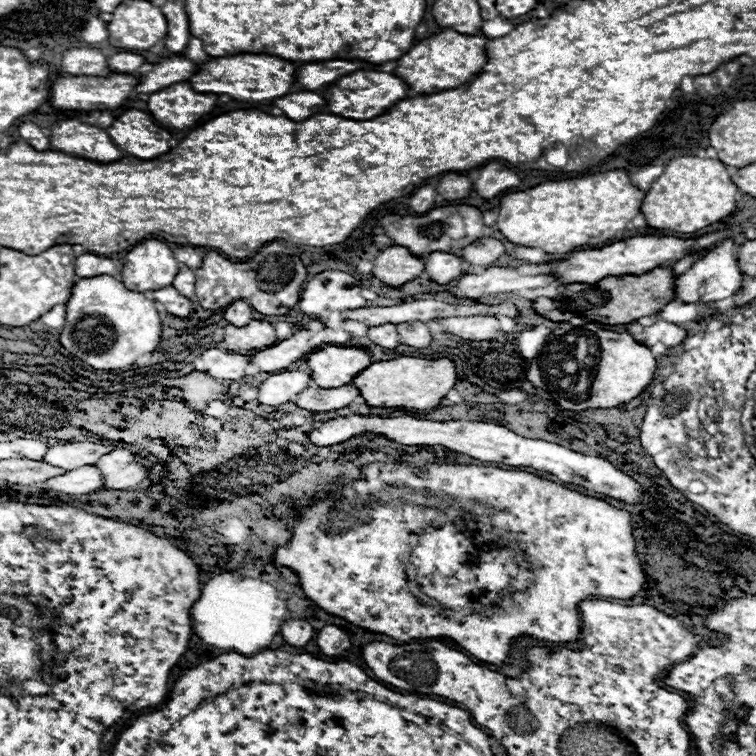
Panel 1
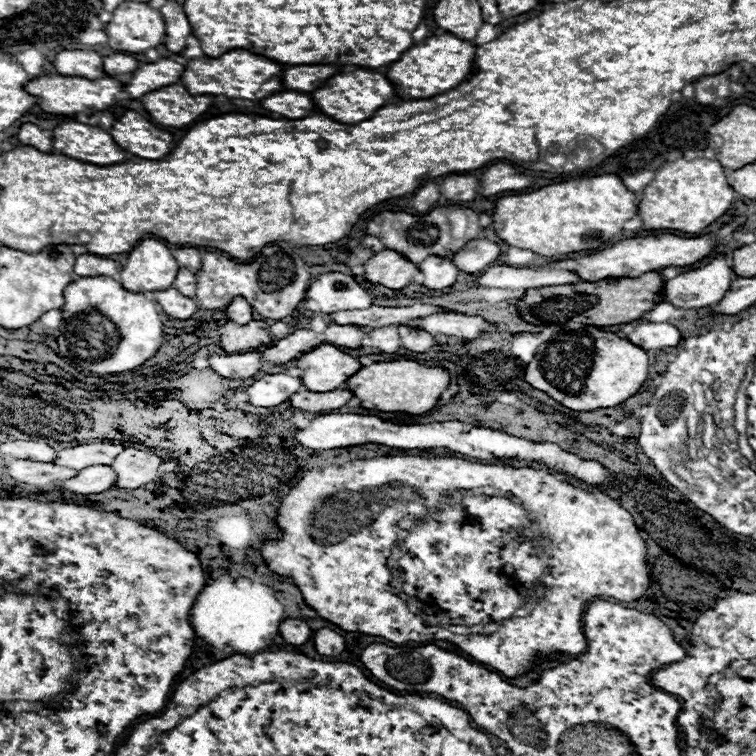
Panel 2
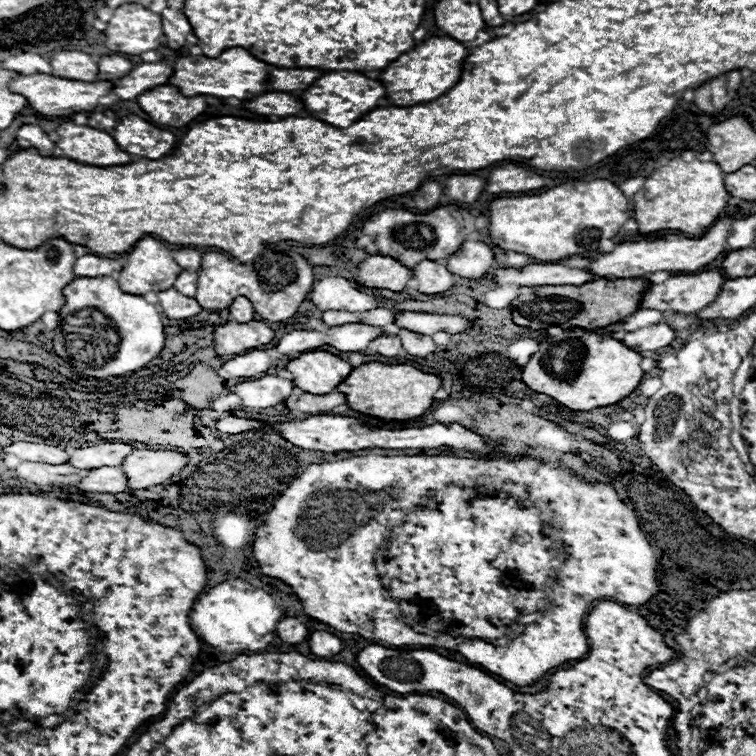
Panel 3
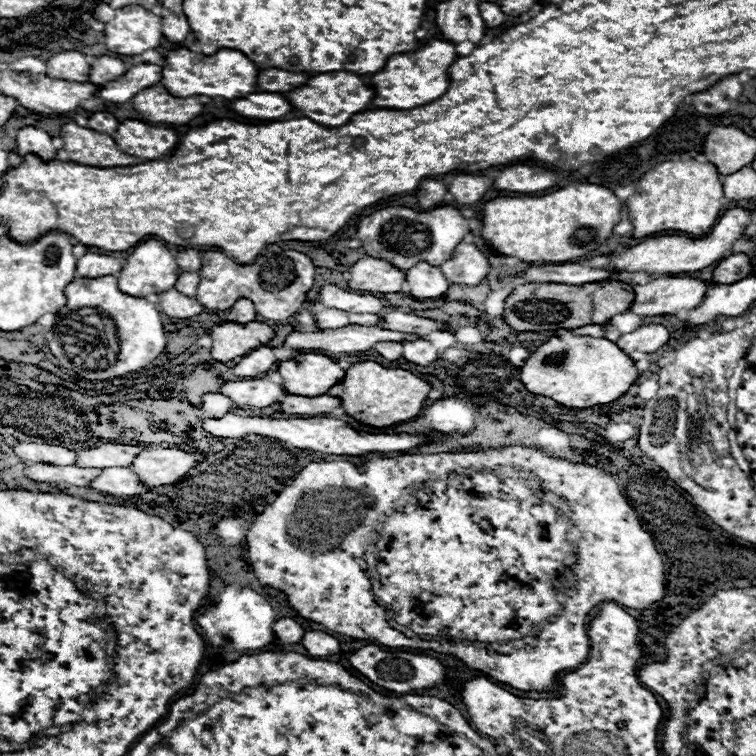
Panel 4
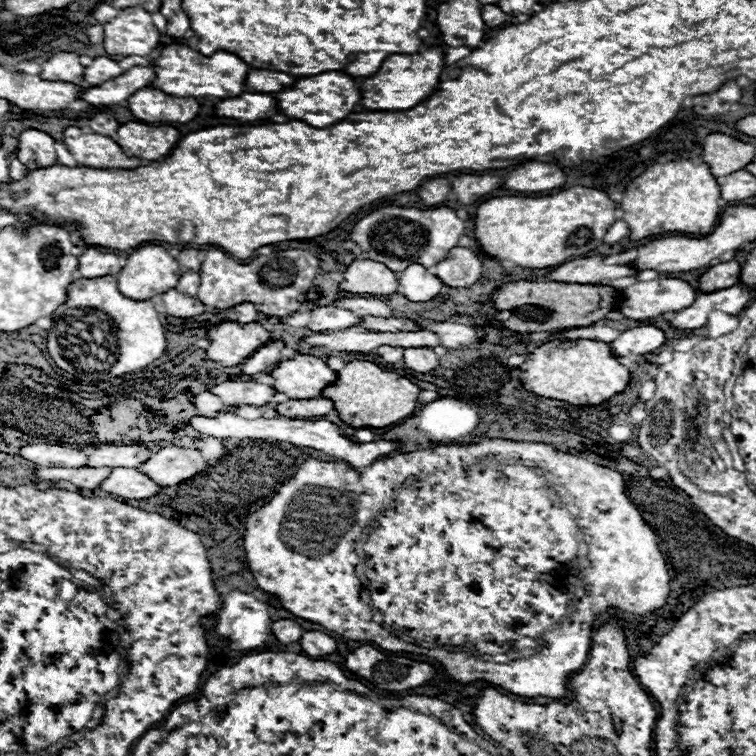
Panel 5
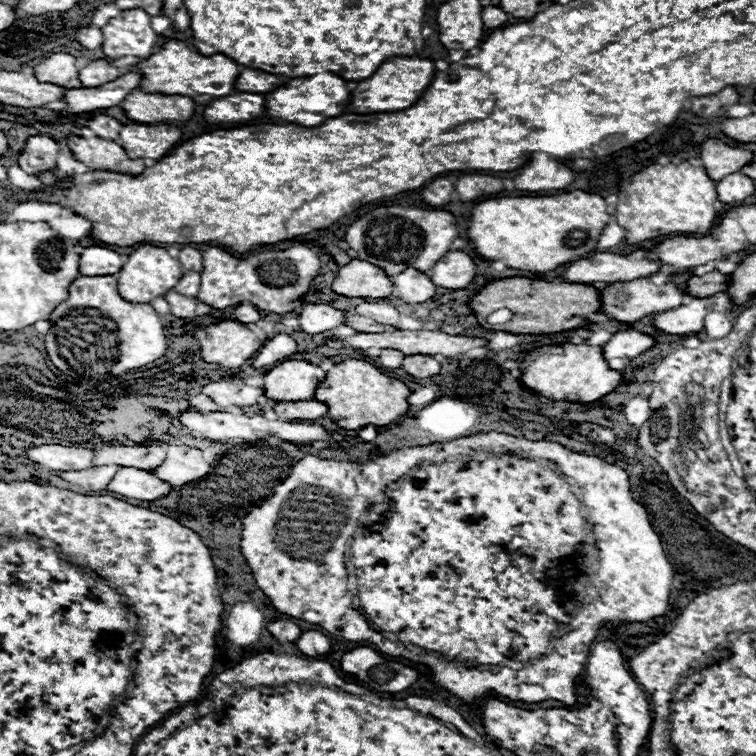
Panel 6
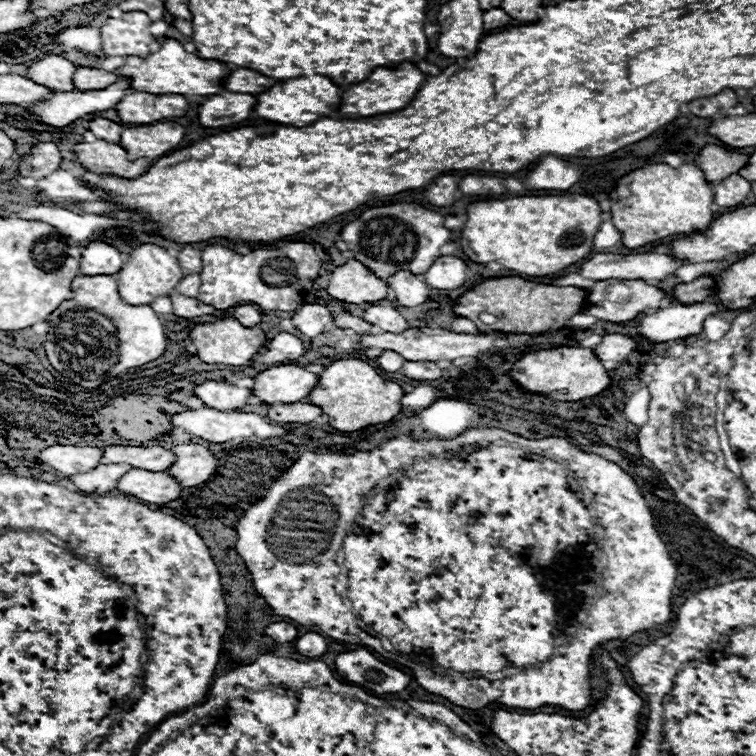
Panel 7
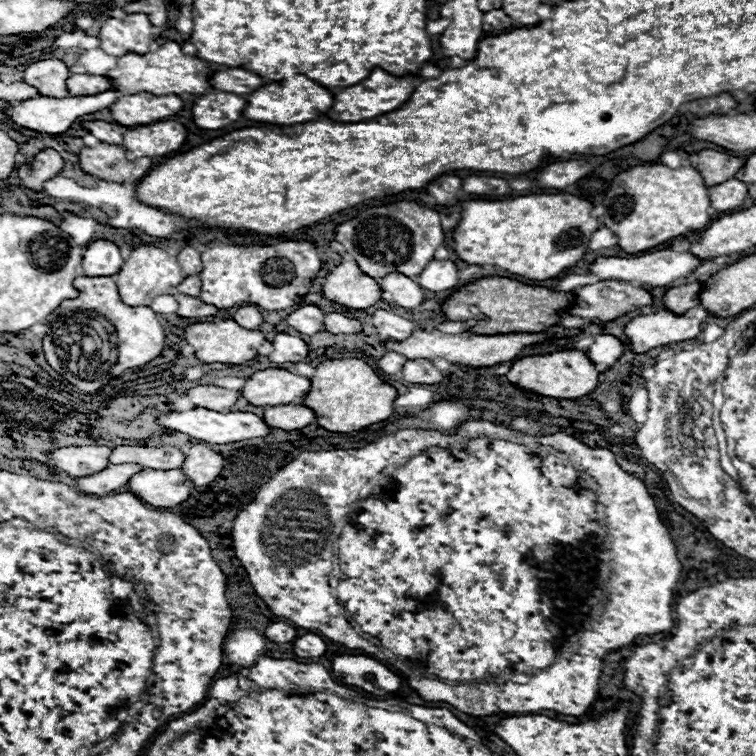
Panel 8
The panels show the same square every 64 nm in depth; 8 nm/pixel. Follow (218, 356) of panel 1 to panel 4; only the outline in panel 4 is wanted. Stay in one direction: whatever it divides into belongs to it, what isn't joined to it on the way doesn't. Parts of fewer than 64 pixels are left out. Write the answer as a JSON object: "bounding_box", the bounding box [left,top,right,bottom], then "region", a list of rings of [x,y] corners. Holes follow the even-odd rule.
{"bounding_box":[232,346,276,378],"region":[[[260,346],[260,348],[252,350],[250,354],[246,354],[246,356],[232,368],[232,374],[234,374],[234,376],[242,376],[242,378],[256,378],[256,376],[262,374],[262,372],[268,372],[274,364],[276,364],[274,348],[270,348],[270,346]]]}

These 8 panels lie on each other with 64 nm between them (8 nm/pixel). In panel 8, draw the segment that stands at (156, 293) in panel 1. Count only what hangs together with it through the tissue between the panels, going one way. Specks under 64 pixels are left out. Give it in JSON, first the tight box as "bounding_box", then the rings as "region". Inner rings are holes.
{"bounding_box":[176,294,218,318],"region":[[[176,294],[176,300],[178,300],[178,312],[176,314],[184,316],[184,318],[206,318],[206,316],[214,316],[218,312],[216,306],[204,304],[198,298],[188,298],[184,294]]]}

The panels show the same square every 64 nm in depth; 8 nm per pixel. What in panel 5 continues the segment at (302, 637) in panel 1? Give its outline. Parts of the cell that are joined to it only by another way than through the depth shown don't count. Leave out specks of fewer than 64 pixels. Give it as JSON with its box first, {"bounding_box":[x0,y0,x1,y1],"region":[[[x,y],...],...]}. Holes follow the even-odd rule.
{"bounding_box":[272,620,302,644],"region":[[[278,620],[272,624],[272,634],[282,642],[282,644],[290,644],[290,642],[298,642],[302,636],[302,628],[292,622],[292,620]]]}

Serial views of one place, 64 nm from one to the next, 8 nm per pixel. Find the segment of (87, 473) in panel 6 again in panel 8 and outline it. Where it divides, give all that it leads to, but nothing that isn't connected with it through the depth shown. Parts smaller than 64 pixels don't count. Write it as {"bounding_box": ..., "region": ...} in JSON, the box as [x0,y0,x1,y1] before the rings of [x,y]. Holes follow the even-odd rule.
{"bounding_box":[78,464,144,496],"region":[[[110,464],[106,470],[102,470],[100,474],[92,474],[92,476],[84,476],[78,478],[78,486],[82,492],[86,494],[96,494],[96,496],[104,496],[110,494],[118,488],[122,488],[124,484],[128,484],[128,480],[142,472],[144,468],[137,464]]]}

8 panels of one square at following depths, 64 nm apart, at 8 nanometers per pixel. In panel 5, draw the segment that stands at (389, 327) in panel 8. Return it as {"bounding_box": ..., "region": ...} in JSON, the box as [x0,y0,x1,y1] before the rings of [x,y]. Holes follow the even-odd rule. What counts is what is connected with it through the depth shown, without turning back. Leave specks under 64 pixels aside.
{"bounding_box":[338,296,394,318],"region":[[[356,296],[350,300],[342,300],[338,306],[354,312],[356,316],[376,316],[376,318],[392,318],[394,316],[394,310],[386,302],[372,298],[372,296],[368,296],[368,298]]]}

